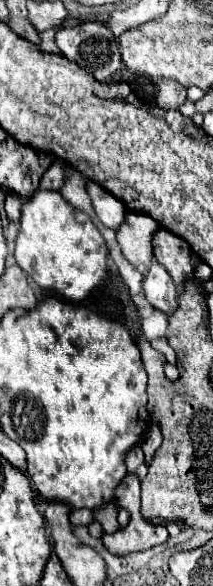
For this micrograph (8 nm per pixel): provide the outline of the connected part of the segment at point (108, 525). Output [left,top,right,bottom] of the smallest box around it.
[93,503,120,533]

